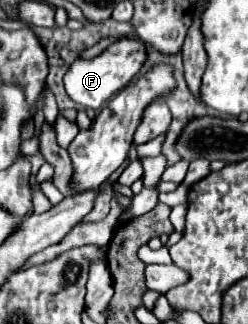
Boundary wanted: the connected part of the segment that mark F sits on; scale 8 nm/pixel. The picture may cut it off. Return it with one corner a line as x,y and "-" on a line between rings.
135,38
117,40
115,44
111,44
109,48
105,48
99,56
95,56
91,60
79,58
77,62
73,62
63,78
65,90
83,108
99,110
103,106
103,102
109,100
111,94
115,94
117,90
131,84
131,80
139,74
145,60
147,60
147,48
141,40
135,40

